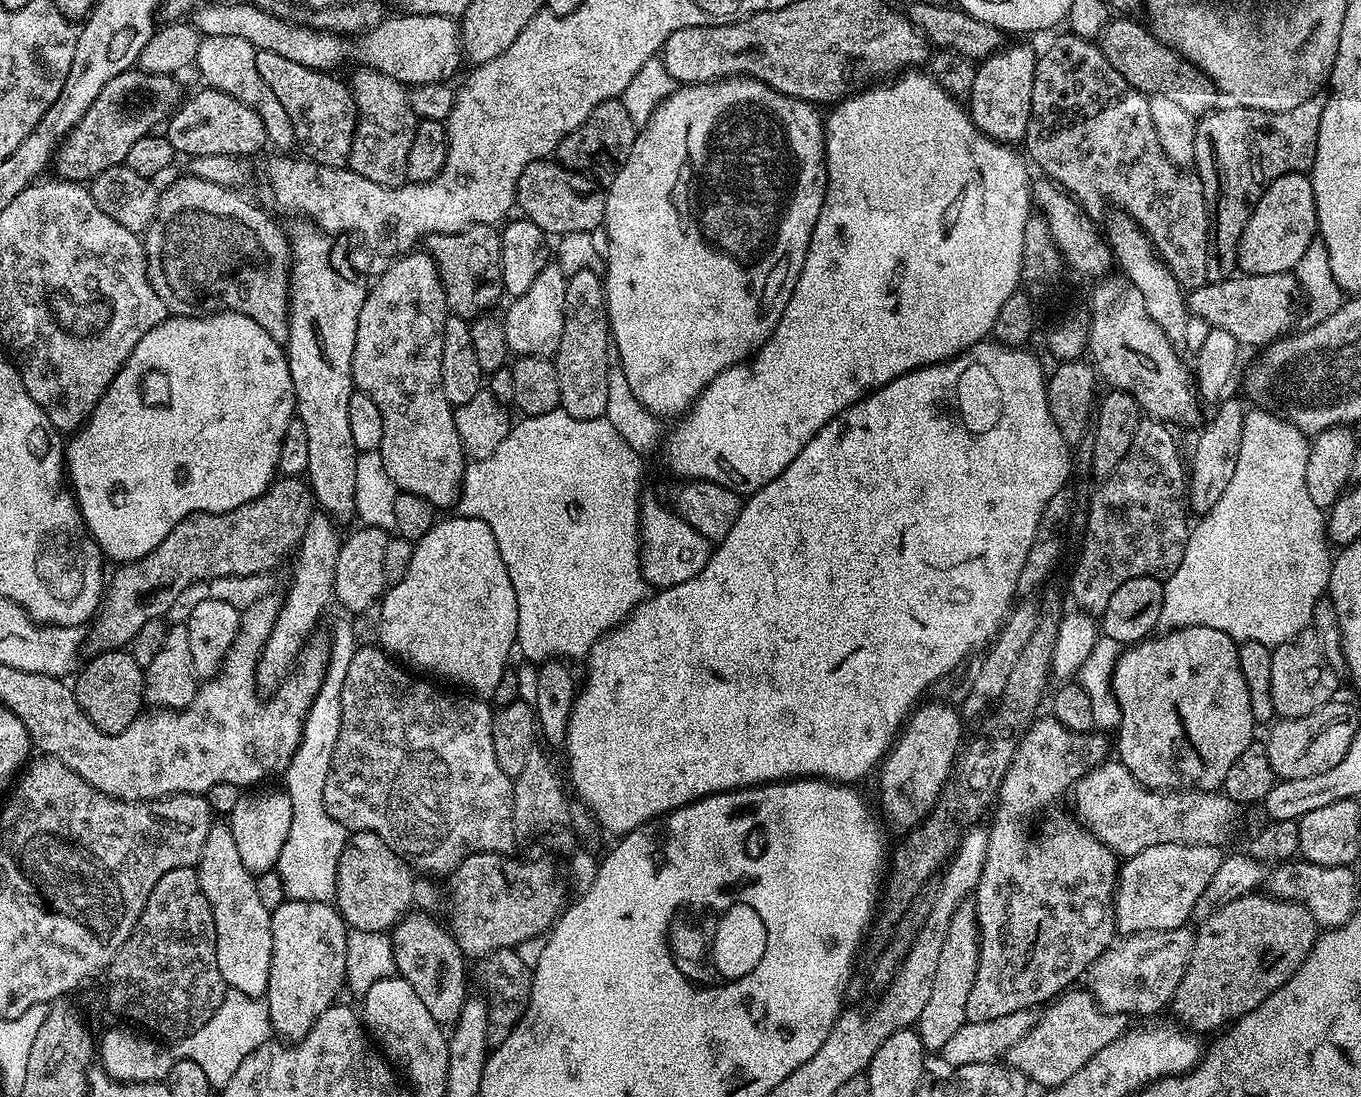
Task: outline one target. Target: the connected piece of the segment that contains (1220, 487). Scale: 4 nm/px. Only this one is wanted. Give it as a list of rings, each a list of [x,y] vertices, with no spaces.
[[[1228,398],[1221,399],[1218,407],[1220,409],[1213,414],[1212,421],[1208,425],[1205,423],[1199,429],[1200,437],[1192,448],[1192,464],[1190,460],[1190,473],[1186,478],[1186,502],[1196,514],[1203,514],[1212,509],[1214,502],[1222,498],[1226,486],[1230,486],[1230,478],[1234,478],[1234,470],[1238,470],[1238,454],[1242,446],[1246,407],[1244,408],[1242,401],[1228,400]]]

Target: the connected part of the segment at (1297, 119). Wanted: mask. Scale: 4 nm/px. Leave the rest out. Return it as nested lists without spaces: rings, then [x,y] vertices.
[[[1313,98],[1302,102],[1302,106],[1294,106],[1294,110],[1281,112],[1227,107],[1217,107],[1199,117],[1194,134],[1194,172],[1202,182],[1208,207],[1206,274],[1213,284],[1237,275],[1236,255],[1246,209],[1258,203],[1261,194],[1278,178],[1291,172],[1311,173],[1324,100]]]

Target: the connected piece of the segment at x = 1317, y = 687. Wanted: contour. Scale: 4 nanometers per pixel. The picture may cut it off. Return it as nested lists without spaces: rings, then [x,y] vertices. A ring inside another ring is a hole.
[[[1305,630],[1272,648],[1270,686],[1277,717],[1293,720],[1316,712],[1337,695],[1336,680],[1338,674],[1330,662],[1326,662],[1326,654],[1322,654],[1322,642],[1318,642],[1316,631]]]

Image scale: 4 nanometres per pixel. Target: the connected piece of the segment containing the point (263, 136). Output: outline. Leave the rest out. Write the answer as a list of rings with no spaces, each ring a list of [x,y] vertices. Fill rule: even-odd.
[[[201,87],[201,92],[196,92],[192,97],[185,99],[172,113],[166,124],[166,135],[170,146],[181,156],[195,158],[198,156],[231,156],[233,158],[245,158],[260,152],[268,144],[266,126],[262,118],[250,106],[246,106],[238,98],[234,98],[225,92],[219,92],[216,88]]]

